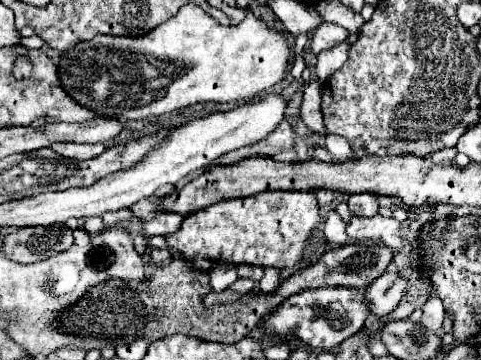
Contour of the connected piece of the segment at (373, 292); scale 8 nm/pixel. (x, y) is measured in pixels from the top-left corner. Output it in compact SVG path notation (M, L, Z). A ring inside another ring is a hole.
M384 272L366 290L366 302L376 318L390 314L406 294L406 278L398 272Z

